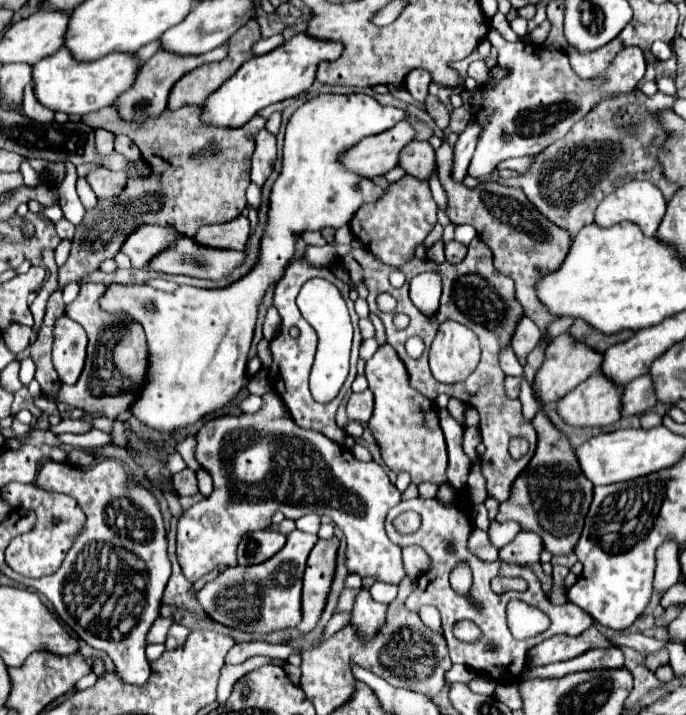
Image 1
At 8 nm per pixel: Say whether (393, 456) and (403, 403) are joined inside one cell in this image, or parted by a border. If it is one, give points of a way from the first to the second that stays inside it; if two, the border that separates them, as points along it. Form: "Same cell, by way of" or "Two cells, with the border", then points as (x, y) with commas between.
Same cell, by way of (393, 448), (398, 433)

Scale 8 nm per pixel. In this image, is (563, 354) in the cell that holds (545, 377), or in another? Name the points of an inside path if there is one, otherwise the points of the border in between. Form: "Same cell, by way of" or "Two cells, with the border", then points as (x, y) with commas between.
Same cell, by way of (556, 366)

